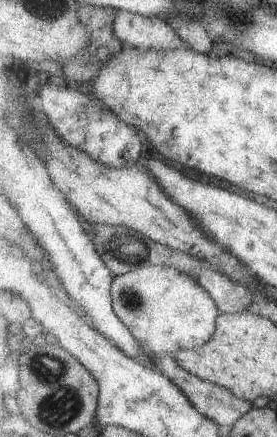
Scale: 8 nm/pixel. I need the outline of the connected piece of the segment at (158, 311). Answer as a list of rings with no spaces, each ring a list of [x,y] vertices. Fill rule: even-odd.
[[[164,266],[141,267],[130,273],[115,277],[112,284],[112,305],[116,311],[116,315],[125,323],[125,326],[128,326],[131,329],[132,333],[136,335],[137,340],[157,356],[174,355],[178,351],[199,348],[200,346],[205,345],[205,343],[208,343],[216,333],[216,320],[221,313],[212,295],[209,294],[195,279],[192,279],[183,270],[167,268]]]

